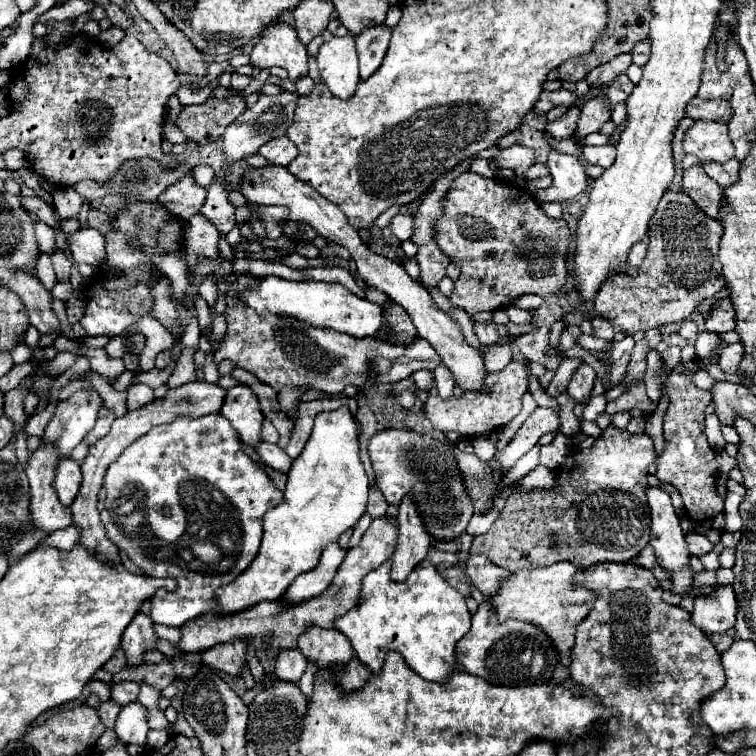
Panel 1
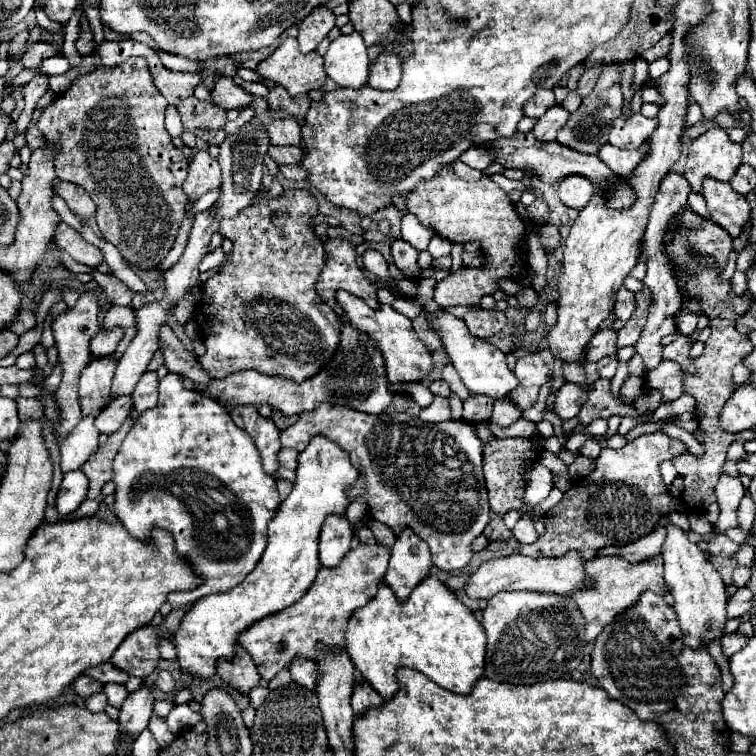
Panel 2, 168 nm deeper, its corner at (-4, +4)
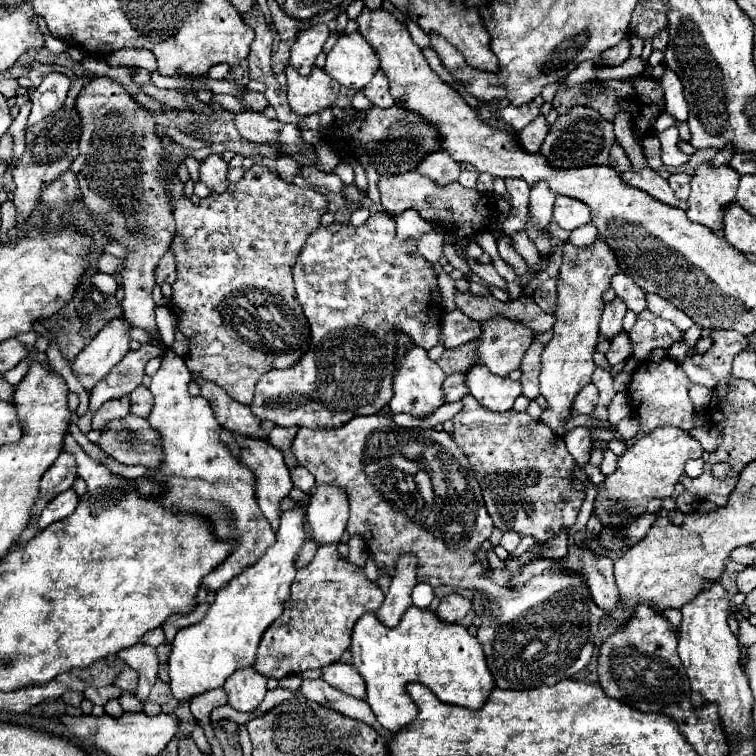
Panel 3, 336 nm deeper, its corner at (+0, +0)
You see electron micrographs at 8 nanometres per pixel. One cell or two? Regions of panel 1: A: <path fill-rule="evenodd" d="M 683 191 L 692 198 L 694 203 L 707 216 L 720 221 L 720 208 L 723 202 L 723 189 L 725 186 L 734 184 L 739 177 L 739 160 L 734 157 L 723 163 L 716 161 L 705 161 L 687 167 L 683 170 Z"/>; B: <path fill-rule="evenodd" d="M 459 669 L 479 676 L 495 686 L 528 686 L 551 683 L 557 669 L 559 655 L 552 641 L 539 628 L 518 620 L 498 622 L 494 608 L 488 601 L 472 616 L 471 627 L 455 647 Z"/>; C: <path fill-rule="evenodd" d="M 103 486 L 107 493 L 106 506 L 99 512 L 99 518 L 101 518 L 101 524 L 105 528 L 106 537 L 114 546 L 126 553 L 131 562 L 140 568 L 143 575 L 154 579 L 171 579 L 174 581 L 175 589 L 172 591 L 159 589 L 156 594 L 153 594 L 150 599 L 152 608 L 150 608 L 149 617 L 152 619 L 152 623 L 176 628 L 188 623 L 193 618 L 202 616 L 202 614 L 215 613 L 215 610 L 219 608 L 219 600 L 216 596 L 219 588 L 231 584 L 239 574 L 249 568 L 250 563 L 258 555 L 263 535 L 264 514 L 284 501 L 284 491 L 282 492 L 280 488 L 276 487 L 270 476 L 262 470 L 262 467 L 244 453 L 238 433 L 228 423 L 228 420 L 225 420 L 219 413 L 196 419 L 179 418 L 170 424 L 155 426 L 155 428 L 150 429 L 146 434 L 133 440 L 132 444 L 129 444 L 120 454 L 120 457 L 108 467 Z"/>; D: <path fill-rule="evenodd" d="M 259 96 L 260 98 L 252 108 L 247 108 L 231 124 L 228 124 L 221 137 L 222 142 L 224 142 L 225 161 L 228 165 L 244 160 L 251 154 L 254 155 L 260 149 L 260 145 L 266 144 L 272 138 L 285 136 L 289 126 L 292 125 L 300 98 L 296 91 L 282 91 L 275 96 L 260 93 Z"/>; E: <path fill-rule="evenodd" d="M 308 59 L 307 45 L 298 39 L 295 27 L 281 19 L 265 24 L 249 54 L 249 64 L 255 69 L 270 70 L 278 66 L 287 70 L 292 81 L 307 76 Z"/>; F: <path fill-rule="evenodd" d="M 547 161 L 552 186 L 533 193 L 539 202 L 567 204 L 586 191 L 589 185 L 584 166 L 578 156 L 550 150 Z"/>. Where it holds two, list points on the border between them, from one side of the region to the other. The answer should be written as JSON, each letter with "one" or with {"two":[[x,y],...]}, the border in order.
{"A":{"two":[[701,163],[702,170],[722,189]]},"B":"one","C":"one","D":"one","E":"one","F":"one"}

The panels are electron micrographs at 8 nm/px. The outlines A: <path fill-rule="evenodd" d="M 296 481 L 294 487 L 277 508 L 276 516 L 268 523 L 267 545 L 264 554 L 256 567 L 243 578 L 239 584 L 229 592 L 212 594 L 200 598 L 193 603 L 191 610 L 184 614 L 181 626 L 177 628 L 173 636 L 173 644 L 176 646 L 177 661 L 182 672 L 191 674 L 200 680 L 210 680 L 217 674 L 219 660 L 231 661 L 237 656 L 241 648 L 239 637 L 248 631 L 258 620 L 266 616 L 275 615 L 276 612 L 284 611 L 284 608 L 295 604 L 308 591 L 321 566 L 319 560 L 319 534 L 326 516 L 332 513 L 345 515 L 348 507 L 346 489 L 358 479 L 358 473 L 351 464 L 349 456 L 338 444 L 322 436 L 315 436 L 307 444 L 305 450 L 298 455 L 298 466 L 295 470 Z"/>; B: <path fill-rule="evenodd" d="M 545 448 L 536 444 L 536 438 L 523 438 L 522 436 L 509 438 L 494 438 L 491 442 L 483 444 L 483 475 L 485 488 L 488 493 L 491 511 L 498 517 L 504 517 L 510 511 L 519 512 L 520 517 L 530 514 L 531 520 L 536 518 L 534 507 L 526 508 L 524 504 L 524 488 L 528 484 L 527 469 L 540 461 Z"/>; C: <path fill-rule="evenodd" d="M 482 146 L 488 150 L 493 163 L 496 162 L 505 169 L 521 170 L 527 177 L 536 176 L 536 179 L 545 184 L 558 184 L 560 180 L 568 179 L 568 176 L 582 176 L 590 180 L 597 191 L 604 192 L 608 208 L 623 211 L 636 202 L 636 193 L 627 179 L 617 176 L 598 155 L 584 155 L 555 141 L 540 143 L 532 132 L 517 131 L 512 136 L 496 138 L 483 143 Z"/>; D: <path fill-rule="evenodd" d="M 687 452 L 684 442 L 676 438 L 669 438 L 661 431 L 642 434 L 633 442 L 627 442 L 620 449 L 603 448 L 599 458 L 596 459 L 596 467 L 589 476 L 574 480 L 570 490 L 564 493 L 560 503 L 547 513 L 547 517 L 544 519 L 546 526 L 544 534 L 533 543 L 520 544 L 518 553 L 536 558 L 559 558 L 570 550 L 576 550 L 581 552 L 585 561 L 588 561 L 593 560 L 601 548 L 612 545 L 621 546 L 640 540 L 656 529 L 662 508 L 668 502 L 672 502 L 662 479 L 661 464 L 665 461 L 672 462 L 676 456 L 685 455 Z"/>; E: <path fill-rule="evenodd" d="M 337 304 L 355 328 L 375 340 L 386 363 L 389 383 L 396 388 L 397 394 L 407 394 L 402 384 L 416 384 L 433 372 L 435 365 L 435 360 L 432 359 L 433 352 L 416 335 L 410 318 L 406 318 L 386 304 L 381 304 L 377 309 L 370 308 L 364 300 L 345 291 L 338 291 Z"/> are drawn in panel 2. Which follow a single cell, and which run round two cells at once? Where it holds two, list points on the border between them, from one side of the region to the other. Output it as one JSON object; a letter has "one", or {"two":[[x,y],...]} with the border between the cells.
{"A":"one","B":"one","C":"one","D":"one","E":"one"}

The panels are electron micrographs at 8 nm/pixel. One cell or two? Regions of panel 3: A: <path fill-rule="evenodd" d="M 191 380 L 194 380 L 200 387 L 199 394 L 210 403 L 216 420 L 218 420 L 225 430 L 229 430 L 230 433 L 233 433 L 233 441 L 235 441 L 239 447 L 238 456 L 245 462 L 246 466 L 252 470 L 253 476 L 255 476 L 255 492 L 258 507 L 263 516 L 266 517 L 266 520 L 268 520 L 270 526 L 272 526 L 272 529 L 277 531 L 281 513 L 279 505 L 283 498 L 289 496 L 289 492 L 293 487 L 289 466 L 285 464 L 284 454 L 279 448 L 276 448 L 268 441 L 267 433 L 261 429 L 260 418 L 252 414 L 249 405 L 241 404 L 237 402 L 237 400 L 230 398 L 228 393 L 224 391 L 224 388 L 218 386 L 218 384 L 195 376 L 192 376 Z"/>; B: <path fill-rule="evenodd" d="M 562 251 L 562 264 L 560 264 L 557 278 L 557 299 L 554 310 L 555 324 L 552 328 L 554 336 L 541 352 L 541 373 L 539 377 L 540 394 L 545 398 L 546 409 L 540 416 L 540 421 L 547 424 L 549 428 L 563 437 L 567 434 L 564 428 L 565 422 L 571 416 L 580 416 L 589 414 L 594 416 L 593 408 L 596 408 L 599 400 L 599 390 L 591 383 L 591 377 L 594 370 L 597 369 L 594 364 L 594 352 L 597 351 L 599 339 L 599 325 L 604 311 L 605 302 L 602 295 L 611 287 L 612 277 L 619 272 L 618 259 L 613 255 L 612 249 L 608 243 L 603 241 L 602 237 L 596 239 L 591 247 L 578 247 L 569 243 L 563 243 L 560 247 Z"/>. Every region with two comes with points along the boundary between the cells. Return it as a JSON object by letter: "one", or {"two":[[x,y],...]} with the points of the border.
{"A":{"two":[[233,433],[250,436],[266,439]]},"B":{"two":[[590,383],[572,399],[570,406],[571,415]]}}

